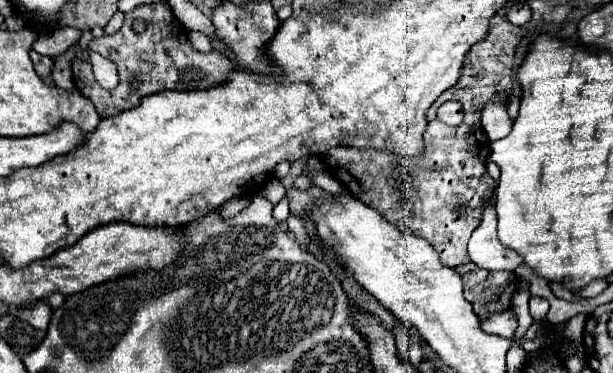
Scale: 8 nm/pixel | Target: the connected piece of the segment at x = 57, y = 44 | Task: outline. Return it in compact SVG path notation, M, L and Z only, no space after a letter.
M57 28L55 32L49 32L47 36L39 36L35 42L33 42L33 50L39 52L39 54L47 54L51 58L63 54L69 46L73 46L77 40L79 40L81 32L75 30L75 28Z

